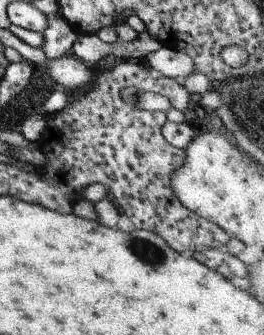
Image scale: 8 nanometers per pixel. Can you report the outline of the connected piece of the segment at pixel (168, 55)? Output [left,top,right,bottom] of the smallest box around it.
[142,45,195,79]

